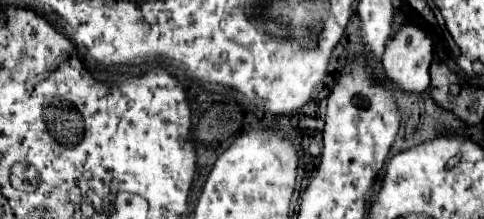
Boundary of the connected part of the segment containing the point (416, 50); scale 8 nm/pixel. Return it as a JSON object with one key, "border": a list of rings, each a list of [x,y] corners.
{"border":[[[402,26],[402,30],[388,42],[386,52],[382,56],[382,64],[386,70],[386,76],[392,78],[392,82],[406,94],[420,94],[430,86],[430,68],[432,62],[432,38],[420,30],[418,26]]]}

